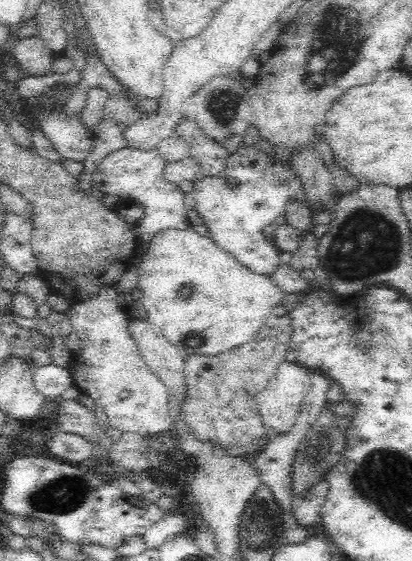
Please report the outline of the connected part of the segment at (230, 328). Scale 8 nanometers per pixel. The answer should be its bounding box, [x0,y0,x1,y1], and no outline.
[137,227,286,357]

